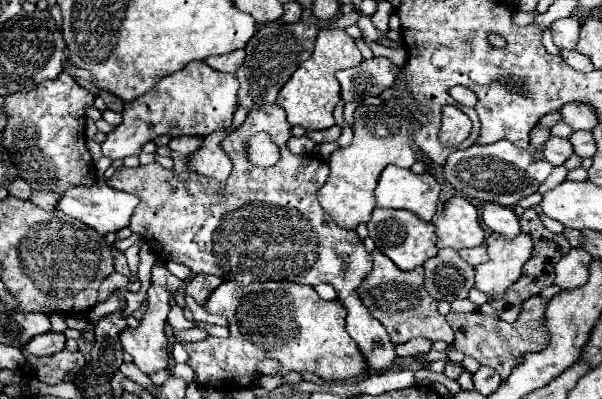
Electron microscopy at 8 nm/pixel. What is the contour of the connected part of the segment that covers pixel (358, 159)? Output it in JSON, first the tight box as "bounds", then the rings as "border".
{"bounds":[316,101,416,229],"border":[[[394,101],[382,105],[360,105],[354,111],[354,139],[348,147],[338,149],[330,155],[330,175],[322,185],[320,193],[316,193],[320,205],[332,221],[336,221],[342,229],[356,229],[360,223],[368,223],[370,215],[376,207],[372,199],[372,191],[376,189],[378,177],[386,165],[396,167],[412,167],[416,161],[412,141],[410,141],[410,119]]]}

